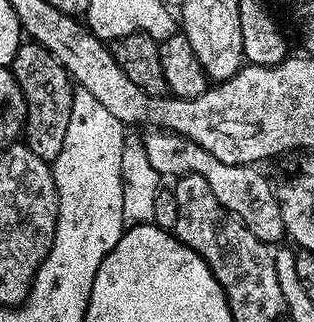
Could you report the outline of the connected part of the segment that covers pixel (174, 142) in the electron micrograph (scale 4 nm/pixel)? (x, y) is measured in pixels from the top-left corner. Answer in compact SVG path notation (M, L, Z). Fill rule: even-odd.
M152 129L143 134L146 156L150 164L161 178L179 179L187 173L197 173L210 183L210 191L222 203L222 207L228 210L233 217L246 226L246 228L265 243L280 243L285 240L284 224L282 223L282 211L276 198L276 190L273 182L268 182L256 165L231 165L222 163L222 159L214 159L210 151L198 147L189 137L183 137L177 133L171 133L165 129Z

